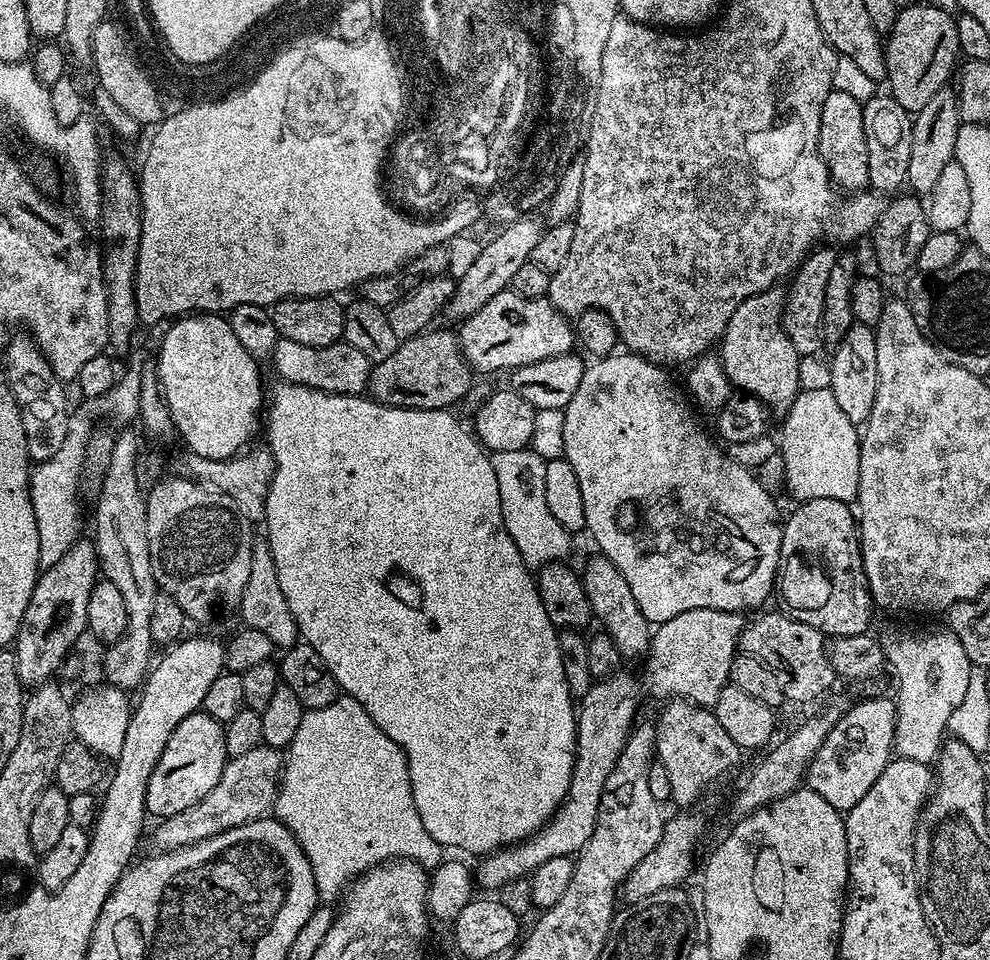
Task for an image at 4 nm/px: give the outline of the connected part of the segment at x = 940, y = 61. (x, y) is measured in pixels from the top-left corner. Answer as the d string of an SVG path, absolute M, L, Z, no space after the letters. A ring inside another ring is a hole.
M912 4L909 8L901 7L896 14L894 26L887 32L883 41L884 57L886 58L887 91L897 100L898 105L905 108L909 114L915 114L938 94L953 79L961 59L960 47L958 46L958 30L956 29L956 16L948 13L946 9L939 8L936 4Z

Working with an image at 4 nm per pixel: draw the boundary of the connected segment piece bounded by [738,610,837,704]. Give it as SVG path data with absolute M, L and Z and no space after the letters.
M783 610L763 612L756 614L761 616L745 623L740 635L739 651L743 655L766 662L766 666L770 666L770 670L774 670L777 676L782 678L785 701L808 704L811 700L818 699L831 686L832 680L837 679L836 672L828 660L824 633L814 626L806 626L806 622L798 622Z

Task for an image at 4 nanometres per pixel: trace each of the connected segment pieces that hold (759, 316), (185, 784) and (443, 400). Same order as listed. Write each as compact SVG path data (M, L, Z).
M779 287L746 298L730 318L718 341L720 364L733 389L756 396L773 417L782 418L802 391L799 384L801 356L784 333L784 297Z
M202 710L178 722L178 730L170 734L170 742L166 742L166 750L162 750L162 758L158 758L158 766L154 766L154 774L150 774L150 782L146 786L146 809L151 815L153 812L156 818L163 818L179 814L181 810L190 810L190 806L202 802L202 798L206 798L206 794L218 786L218 778L222 778L224 765L230 759L224 741L225 731L225 725L219 724Z
M429 330L409 340L400 341L390 358L375 361L368 379L367 395L379 404L395 408L451 409L467 397L474 387L474 373L460 349L460 337L455 331Z

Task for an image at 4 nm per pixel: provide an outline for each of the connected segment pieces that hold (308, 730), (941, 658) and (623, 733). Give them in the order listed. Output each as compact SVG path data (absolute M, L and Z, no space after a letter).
M343 694L337 696L334 702L330 702L330 706L309 708L305 711L302 722L298 725L298 734L294 734L292 743L286 749L284 770L280 777L280 791L276 794L274 805L274 816L296 835L297 842L302 846L302 850L310 862L310 870L314 870L316 895L324 902L339 901L348 885L356 877L378 864L386 864L389 860L411 860L413 864L420 864L426 870L431 870L437 868L446 856L445 849L434 838L430 838L430 834L426 834L426 830L422 826L422 818L418 818L418 806L414 806L414 798L410 790L410 770L408 769L408 760L404 757L404 751L398 746L398 742L394 742L394 738L382 734L382 730L378 730L378 726L374 726L374 718L370 718L370 714L366 714L366 710L357 700Z
M884 628L878 632L878 639L884 659L889 669L900 672L900 693L894 696L896 701L896 742L895 751L905 760L922 762L931 765L939 756L942 745L946 740L948 723L954 710L966 695L969 685L970 672L973 664L966 658L966 650L962 642L954 635L951 628Z
M624 671L597 679L586 690L584 699L579 701L576 714L576 757L564 803L533 836L521 840L519 844L487 853L481 859L484 861L480 869L477 867L474 872L479 887L481 884L484 888L499 890L511 880L531 877L533 870L542 866L542 862L563 856L575 857L586 846L590 834L594 834L594 822L598 818L598 806L602 802L606 778L610 778L610 770L614 770L618 754L622 754L622 746L626 746L628 736L638 720L636 711L640 708L640 684Z

